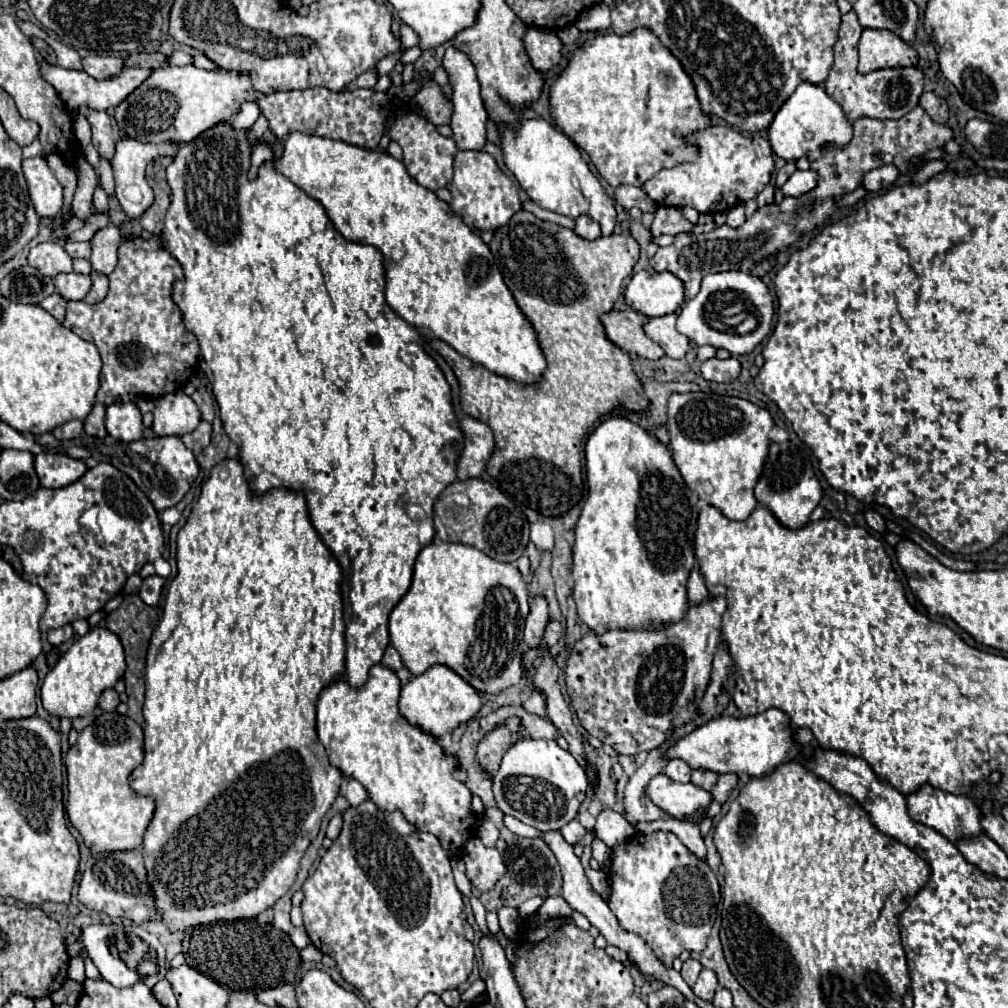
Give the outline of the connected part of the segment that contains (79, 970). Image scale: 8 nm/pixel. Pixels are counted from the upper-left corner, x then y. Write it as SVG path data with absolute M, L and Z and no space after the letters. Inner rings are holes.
M72 959L70 961L70 969L68 969L68 977L82 983L84 979L84 961L82 959Z

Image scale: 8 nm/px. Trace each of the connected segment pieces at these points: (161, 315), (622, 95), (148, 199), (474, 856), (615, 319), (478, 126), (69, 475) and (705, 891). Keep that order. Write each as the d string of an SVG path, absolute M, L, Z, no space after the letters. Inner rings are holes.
M124 237L118 265L110 275L108 295L94 305L68 301L64 327L92 341L102 357L98 401L116 403L116 375L128 393L162 397L176 391L194 375L200 347L186 331L180 309L172 301L172 283L182 271L180 263L162 245L162 237Z
M638 27L626 35L598 35L574 49L568 65L550 87L550 111L562 131L590 155L598 173L614 187L644 185L664 167L670 169L694 161L698 147L688 141L688 135L712 125L710 115L700 107L694 83L682 63L646 27Z
M122 137L118 143L116 143L116 155L112 159L112 169L114 169L114 179L116 179L116 199L118 203L122 205L126 217L130 221L138 221L140 215L154 203L154 193L152 193L152 187L148 185L146 181L146 165L150 159L156 159L156 157L162 157L162 155L170 155L174 157L178 151L178 145L176 143L160 143L160 145L144 145L144 143L136 143L134 139L128 139L128 137Z
M470 837L464 845L464 863L468 879L480 891L488 891L506 873L502 855L494 847L484 847L480 837Z
M610 311L610 313L604 313L600 319L606 329L608 339L616 343L622 351L634 353L646 359L664 357L664 349L644 333L644 325L648 317L644 317L642 313Z
M454 47L446 49L444 61L442 61L444 69L448 71L450 77L450 85L452 85L452 103L454 103L454 115L452 115L452 131L454 131L454 141L458 145L460 151L480 151L486 145L486 121L488 121L488 113L484 109L482 97L480 97L480 85L476 79L476 71L474 65L468 61L468 57L460 51L456 51Z
M40 453L34 457L34 469L42 487L66 487L84 475L84 460L58 453Z
M654 831L652 835L634 835L628 843L614 849L612 859L614 861L608 873L612 895L608 899L608 905L618 917L620 927L638 933L652 947L656 957L662 963L668 963L668 967L682 951L702 951L706 947L712 929L708 925L710 907L716 905L720 899L720 885L706 861L696 859L670 831Z

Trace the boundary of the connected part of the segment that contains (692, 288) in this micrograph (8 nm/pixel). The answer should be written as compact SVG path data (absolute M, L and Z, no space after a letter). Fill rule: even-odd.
M920 105L896 121L860 117L854 121L854 137L846 147L826 147L824 155L818 161L810 163L810 169L818 173L818 185L812 191L804 193L802 197L784 197L780 203L762 205L752 217L746 219L744 225L736 229L722 225L702 235L680 233L676 235L676 241L672 245L660 247L656 251L656 255L650 259L650 265L656 271L674 273L684 283L684 297L686 301L690 301L696 297L704 275L730 269L750 271L762 259L786 251L800 239L800 235L804 235L806 231L810 233L816 225L822 225L822 215L824 221L828 221L836 213L838 199L842 199L844 193L858 189L868 171L882 165L894 165L902 175L910 173L916 169L916 165L912 165L914 157L922 157L930 149L944 147L953 135L949 127L937 124L928 117L928 113ZM864 167L866 171L858 171Z

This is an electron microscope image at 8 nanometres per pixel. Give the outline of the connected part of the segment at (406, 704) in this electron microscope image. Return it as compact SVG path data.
M434 665L424 675L414 677L410 683L406 683L402 687L398 707L400 707L402 717L410 725L414 725L414 727L418 727L418 729L434 735L436 739L442 739L448 731L456 729L460 723L472 719L480 711L482 699L452 669L448 669L444 665Z

